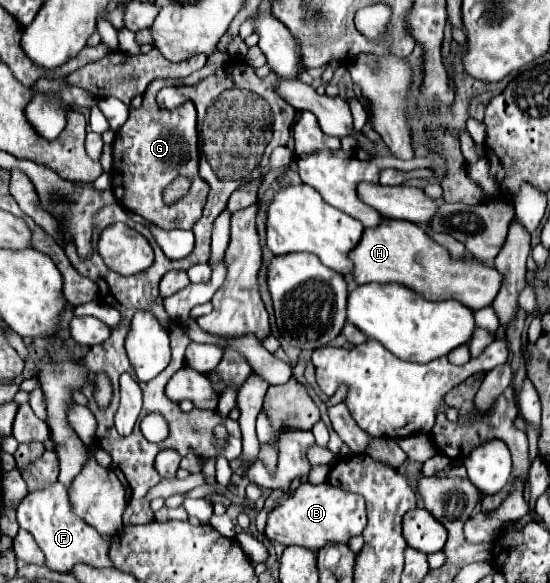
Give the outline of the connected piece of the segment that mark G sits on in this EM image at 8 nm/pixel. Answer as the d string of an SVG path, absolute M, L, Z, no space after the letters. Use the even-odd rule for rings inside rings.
M216 51L202 71L192 73L186 79L156 79L148 85L144 93L142 107L130 109L128 121L122 125L122 143L120 129L112 143L112 193L124 209L142 215L148 221L154 221L164 231L170 229L192 229L194 223L202 217L202 209L208 197L208 183L198 177L198 131L196 131L196 109L192 101L186 101L182 107L174 111L158 109L156 93L166 85L196 85L204 77L212 75L218 67L228 61L226 53ZM174 175L188 175L192 179L192 189L186 197L182 197L174 205L166 205L162 199L164 187L174 179Z

